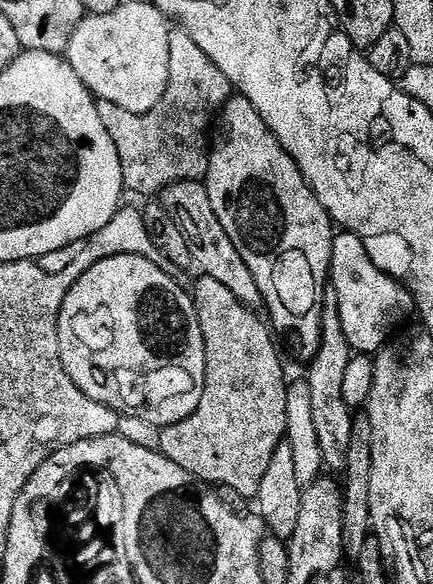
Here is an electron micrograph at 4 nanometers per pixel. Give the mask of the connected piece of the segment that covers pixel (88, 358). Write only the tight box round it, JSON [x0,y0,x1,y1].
[58,254,206,427]

